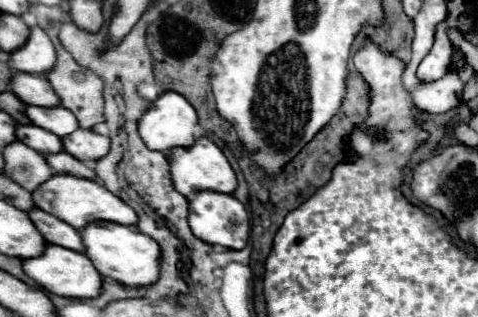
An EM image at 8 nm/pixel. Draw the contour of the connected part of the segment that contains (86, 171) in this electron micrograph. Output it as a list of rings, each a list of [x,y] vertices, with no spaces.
[[[60,151],[60,153],[54,153],[54,155],[46,155],[46,161],[60,175],[74,175],[74,177],[84,177],[84,179],[96,179],[96,173],[94,173],[92,165],[72,157],[66,151]]]

